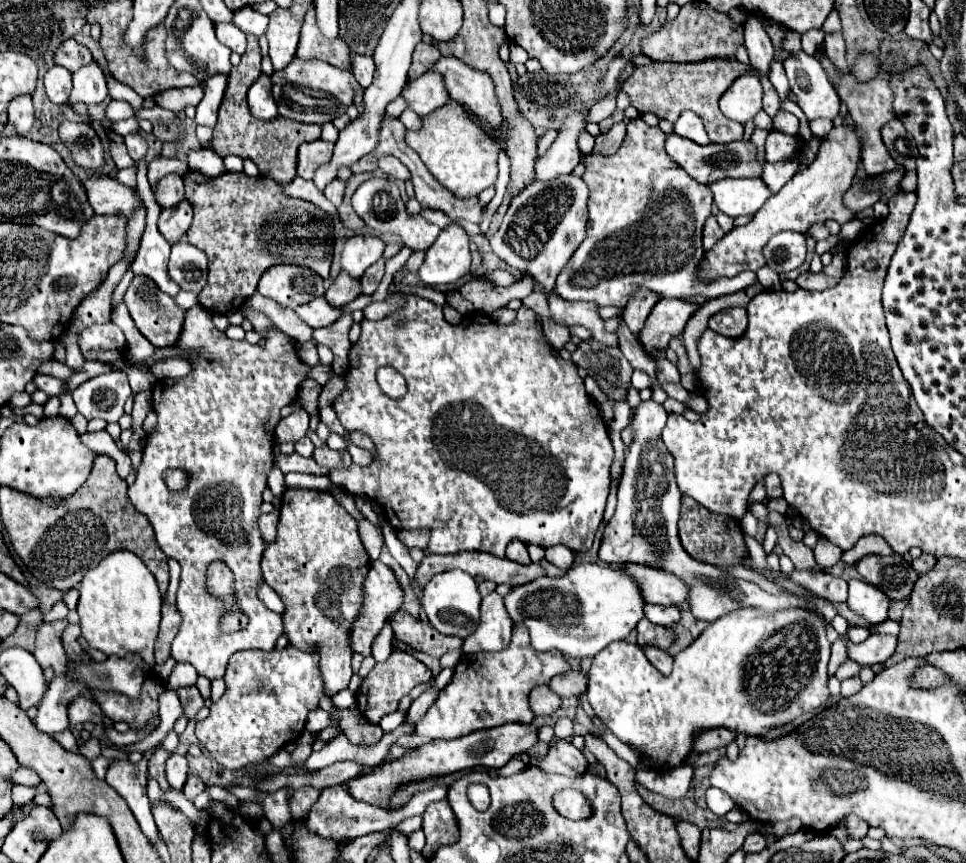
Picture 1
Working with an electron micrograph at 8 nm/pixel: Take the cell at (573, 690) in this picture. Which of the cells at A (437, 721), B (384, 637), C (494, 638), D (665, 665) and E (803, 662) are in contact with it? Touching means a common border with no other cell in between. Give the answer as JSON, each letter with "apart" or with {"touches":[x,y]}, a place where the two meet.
{"A":{"touches":[557,675]},"B":"apart","C":"apart","D":"apart","E":{"touches":[587,683]}}

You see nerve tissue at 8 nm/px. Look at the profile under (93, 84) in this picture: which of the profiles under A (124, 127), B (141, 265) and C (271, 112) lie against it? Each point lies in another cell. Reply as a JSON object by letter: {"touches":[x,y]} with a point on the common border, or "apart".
{"A":"apart","B":"apart","C":"apart"}

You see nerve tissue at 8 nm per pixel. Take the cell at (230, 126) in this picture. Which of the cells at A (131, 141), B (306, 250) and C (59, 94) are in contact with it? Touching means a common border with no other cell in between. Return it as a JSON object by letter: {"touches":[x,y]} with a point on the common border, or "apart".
{"A":"apart","B":{"touches":[270,178]},"C":"apart"}

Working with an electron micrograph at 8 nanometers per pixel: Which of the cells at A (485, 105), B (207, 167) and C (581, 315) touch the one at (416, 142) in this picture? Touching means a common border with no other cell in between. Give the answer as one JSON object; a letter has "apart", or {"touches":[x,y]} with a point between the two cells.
{"A":{"touches":[455,103]},"B":"apart","C":"apart"}

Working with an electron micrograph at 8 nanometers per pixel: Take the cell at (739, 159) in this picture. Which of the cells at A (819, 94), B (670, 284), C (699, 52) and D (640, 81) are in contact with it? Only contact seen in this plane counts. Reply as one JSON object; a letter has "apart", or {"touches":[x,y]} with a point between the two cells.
{"A":"apart","B":{"touches":[681,166]},"C":"apart","D":{"touches":[726,142]}}

